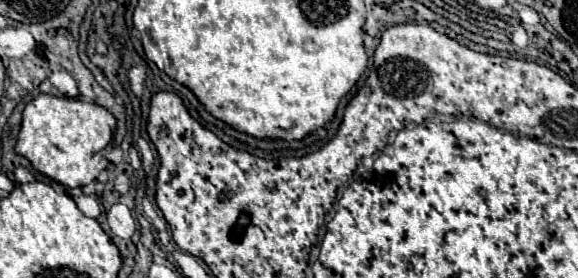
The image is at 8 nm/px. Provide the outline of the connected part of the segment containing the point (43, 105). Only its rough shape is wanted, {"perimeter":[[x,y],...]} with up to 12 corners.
{"perimeter":[[40,93],[16,153],[64,187],[110,165],[116,119],[82,99]]}

